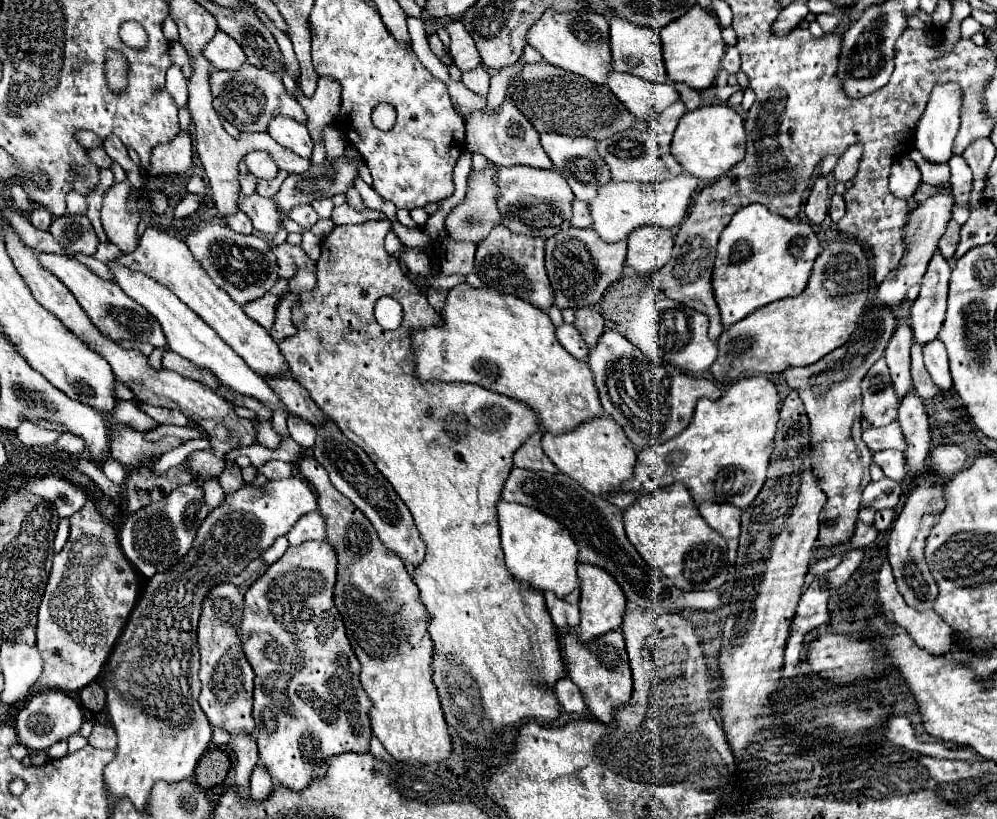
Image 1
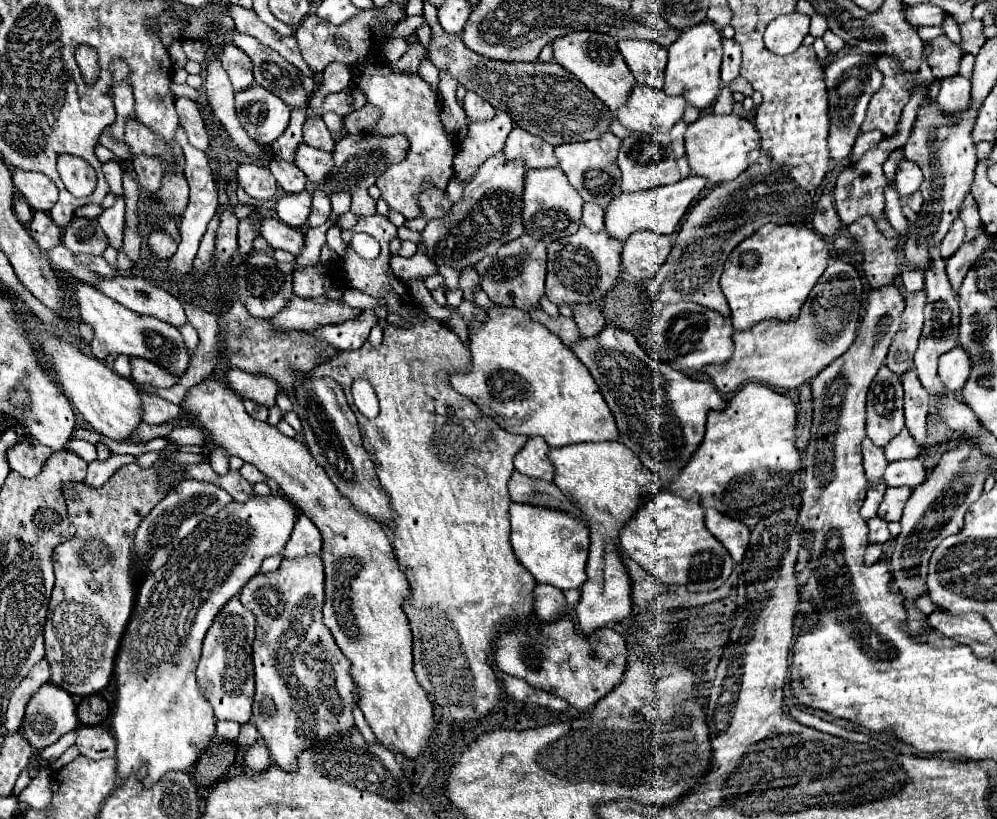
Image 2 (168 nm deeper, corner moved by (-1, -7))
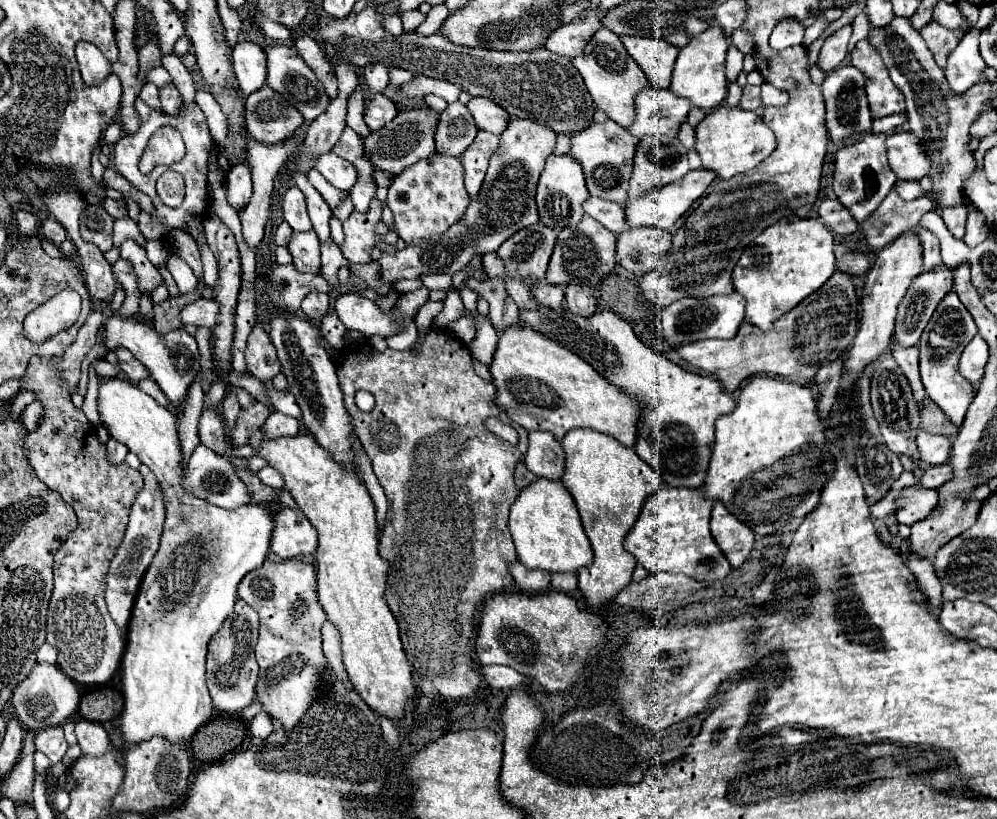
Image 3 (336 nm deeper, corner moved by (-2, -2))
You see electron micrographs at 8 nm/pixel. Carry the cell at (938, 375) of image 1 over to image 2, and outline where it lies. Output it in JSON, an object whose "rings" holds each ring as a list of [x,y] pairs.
{"rings":[[[956,347],[940,357],[938,375],[950,391],[962,391],[964,383],[968,381],[968,371],[972,371],[972,361],[962,347]]]}

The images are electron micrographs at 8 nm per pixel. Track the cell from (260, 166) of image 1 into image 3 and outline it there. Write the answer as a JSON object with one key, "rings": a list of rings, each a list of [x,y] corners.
{"rings":[[[247,164],[233,166],[227,174],[227,200],[235,210],[241,210],[253,192],[253,182]]]}

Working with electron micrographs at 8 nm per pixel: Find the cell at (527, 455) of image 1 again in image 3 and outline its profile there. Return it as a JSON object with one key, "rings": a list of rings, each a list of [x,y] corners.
{"rings":[[[529,432],[529,448],[523,462],[533,474],[547,480],[559,480],[565,468],[563,448],[549,432]]]}

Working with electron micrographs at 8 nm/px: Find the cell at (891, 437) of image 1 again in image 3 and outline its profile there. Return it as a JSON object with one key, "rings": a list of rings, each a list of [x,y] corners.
{"rings":[[[923,430],[917,432],[917,450],[921,456],[921,466],[935,466],[935,464],[943,464],[949,460],[949,438],[945,436],[933,436],[927,434]]]}

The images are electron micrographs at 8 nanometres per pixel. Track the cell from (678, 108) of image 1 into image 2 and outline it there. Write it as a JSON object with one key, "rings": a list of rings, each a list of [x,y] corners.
{"rings":[[[678,121],[678,123],[670,129],[672,149],[674,149],[674,155],[676,155],[676,157],[684,157],[684,155],[686,155],[686,151],[684,151],[684,133],[686,133],[686,123],[684,123],[684,121]]]}

